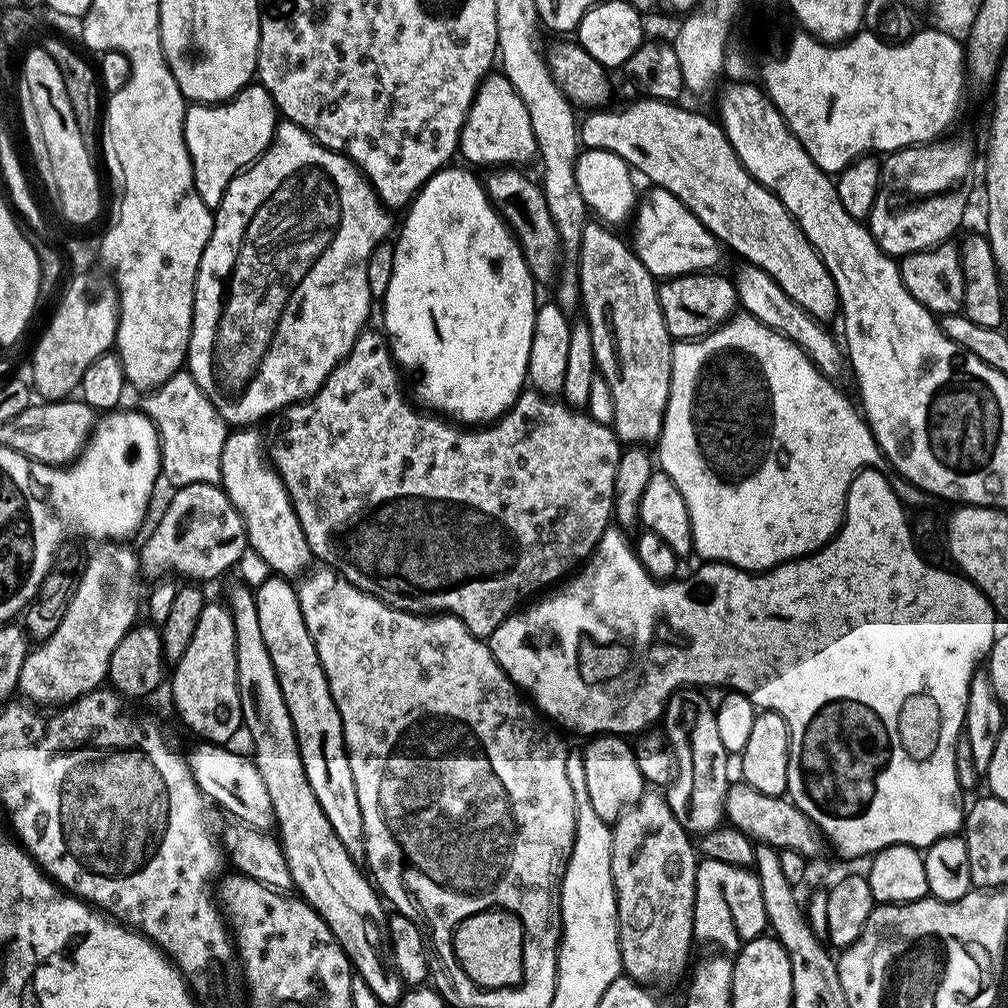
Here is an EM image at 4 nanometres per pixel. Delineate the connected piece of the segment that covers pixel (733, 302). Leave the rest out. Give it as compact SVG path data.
M715 271L691 272L665 279L659 285L660 309L666 330L677 341L697 340L731 320L738 308L736 285L731 279L716 276Z

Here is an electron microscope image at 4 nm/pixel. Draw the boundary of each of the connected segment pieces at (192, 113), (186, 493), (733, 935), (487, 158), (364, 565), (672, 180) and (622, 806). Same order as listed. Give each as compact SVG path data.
M250 82L237 96L223 104L192 102L185 107L186 150L190 154L196 189L208 208L215 210L237 172L244 171L272 145L277 123L276 104L258 82Z
M187 484L173 491L172 501L164 508L156 529L148 536L144 549L139 549L140 566L145 577L164 578L167 572L176 571L192 582L216 580L223 572L228 572L249 551L248 535L240 511L230 502L219 484Z
M701 859L696 865L696 889L694 890L694 918L692 934L697 941L717 944L724 954L735 954L768 928L766 906L762 906L762 886L752 868L739 868L730 862Z
M502 74L485 76L476 92L474 102L464 119L460 131L459 155L469 160L467 163L485 164L485 169L492 170L497 166L528 166L537 159L534 126L530 126L530 114L518 98L518 90Z
M380 330L361 332L350 354L346 354L344 361L330 373L324 385L309 400L302 400L287 409L283 417L284 440L276 440L273 444L271 441L270 444L272 466L290 494L294 510L302 522L302 534L306 534L312 555L321 565L332 568L339 576L346 578L346 582L358 586L358 590L369 592L395 608L421 614L456 616L470 630L470 634L487 638L494 634L494 630L498 630L507 616L517 611L516 603L519 600L527 601L531 592L544 587L547 589L551 580L563 581L581 561L591 557L596 543L613 519L614 474L618 474L622 442L616 437L616 429L605 421L604 425L602 421L587 416L587 411L573 410L563 399L535 390L521 392L516 405L505 412L498 422L469 430L421 410L410 396L408 401L400 385L400 376L402 372L392 359L387 335Z
M639 98L625 108L601 107L592 110L588 116L579 121L578 131L580 143L584 148L594 150L610 150L618 154L628 163L629 168L640 172L649 180L649 185L670 190L674 198L678 198L686 207L691 208L694 215L708 227L709 232L716 235L717 241L728 248L733 248L741 257L741 261L761 268L806 314L821 322L837 319L840 311L840 299L834 286L834 278L830 278L830 270L822 262L822 258L814 250L814 246L802 234L796 219L778 202L778 198L766 190L742 166L738 154L734 154L734 146L730 146L730 138L726 138L723 128L715 119L703 116L700 112L691 112L688 108L667 100Z
M597 734L587 743L588 745L582 748L582 755L590 803L594 805L598 818L613 825L631 804L638 803L644 797L646 791L642 770L638 770L636 750L625 737L615 734Z

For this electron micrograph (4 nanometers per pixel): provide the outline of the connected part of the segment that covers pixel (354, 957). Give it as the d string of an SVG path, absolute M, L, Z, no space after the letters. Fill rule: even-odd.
M251 587L234 589L226 597L226 603L232 612L236 631L238 690L244 715L242 724L246 732L248 728L249 734L252 735L252 744L256 747L254 759L258 766L258 774L262 774L262 782L266 782L266 791L270 794L270 800L274 806L275 831L278 833L280 848L286 858L286 866L290 866L295 891L323 918L326 926L330 926L340 948L348 955L348 961L352 963L355 975L360 976L370 986L370 990L374 990L374 994L384 1005L399 1005L406 991L406 981L396 969L396 957L392 955L389 909L381 893L374 887L373 881L365 873L365 877L360 873L361 865L353 860L346 846L338 842L322 806L318 806L318 798L314 798L310 790L310 782L302 766L300 747L296 744L296 731L292 725L290 710L286 706L286 698L282 698L282 686L278 682L274 662L270 662L270 650L266 650L266 641L262 639L262 629L258 622L258 606L253 589Z

